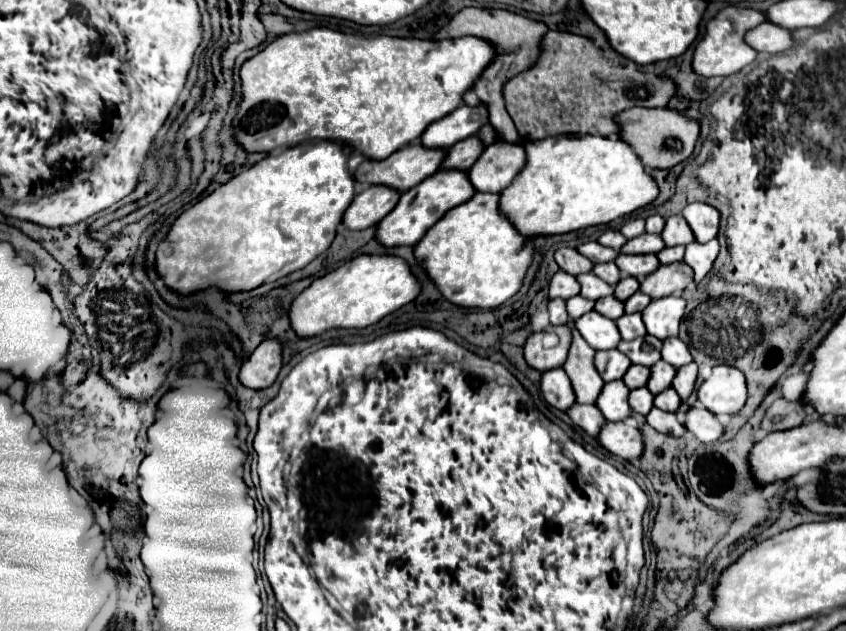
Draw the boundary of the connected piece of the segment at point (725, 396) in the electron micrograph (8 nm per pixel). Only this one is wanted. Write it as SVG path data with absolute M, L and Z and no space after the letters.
M721 364L713 368L711 378L707 378L697 390L699 402L715 414L737 414L747 402L747 382L741 370Z

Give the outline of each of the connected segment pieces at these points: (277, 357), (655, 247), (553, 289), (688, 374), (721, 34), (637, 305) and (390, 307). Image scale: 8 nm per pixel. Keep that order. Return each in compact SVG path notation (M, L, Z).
M277 338L263 340L241 368L239 380L249 388L267 388L275 382L283 366L283 344Z
M641 234L633 240L629 240L623 246L623 254L657 254L665 248L665 242L657 234Z
M559 270L559 272L551 278L549 298L569 300L569 298L577 296L579 292L581 292L581 286L579 286L579 282L577 282L575 276L569 276L569 274L565 274L563 270Z
M691 362L683 368L677 370L677 376L673 380L673 388L677 390L677 394L681 394L683 400L687 400L691 396L691 392L697 386L697 364Z
M727 6L723 8L709 24L707 34L701 38L701 42L695 48L693 56L693 70L701 76L731 76L751 64L757 58L757 50L749 48L745 42L745 34L753 30L757 24L767 22L767 14L755 8L741 8L741 6Z
M635 292L629 300L625 300L625 312L627 314L633 314L633 312L641 312L645 310L645 306L651 302L651 298L647 294L641 294L641 292Z
M359 254L333 272L317 278L309 288L305 288L291 304L291 326L299 336L315 336L327 328L365 328L379 322L383 316L399 310L401 306L413 302L421 294L421 280L411 272L407 260L391 254Z

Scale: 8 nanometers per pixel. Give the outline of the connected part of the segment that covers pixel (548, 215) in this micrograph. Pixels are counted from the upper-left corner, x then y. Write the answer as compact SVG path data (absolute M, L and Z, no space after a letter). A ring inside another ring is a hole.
M561 134L561 136L553 136L553 138L545 138L545 140L537 140L537 142L529 142L525 146L527 152L527 164L523 168L523 172L513 180L513 184L509 188L505 188L501 192L501 200L499 200L499 208L505 216L511 218L511 222L517 226L517 230L525 236L541 236L541 234L565 234L565 232L573 232L579 228L587 228L587 226L597 226L597 224L607 224L615 218L621 218L625 214L631 214L647 204L651 204L657 196L659 196L659 186L657 180L653 180L653 176L649 174L645 162L641 162L641 158L635 154L635 150L631 150L629 142L623 142L621 138L601 138L601 136L589 136L589 134Z

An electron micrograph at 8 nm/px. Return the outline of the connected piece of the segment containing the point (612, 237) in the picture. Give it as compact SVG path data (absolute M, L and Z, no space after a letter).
M607 230L607 232L603 232L603 234L599 236L599 242L601 242L603 246L611 246L611 248L615 248L615 250L621 250L621 246L627 242L627 238L625 238L619 230Z

